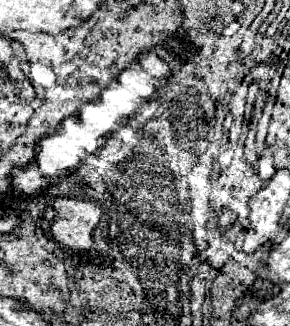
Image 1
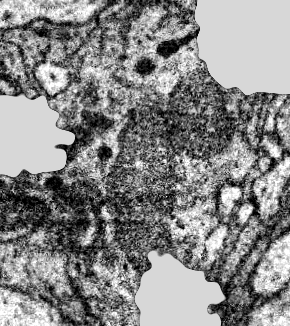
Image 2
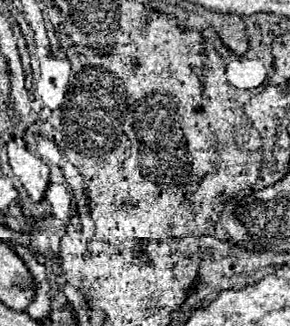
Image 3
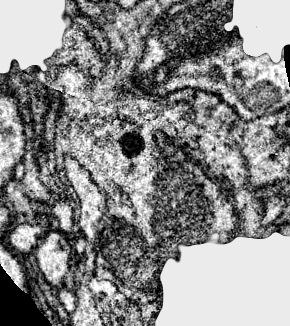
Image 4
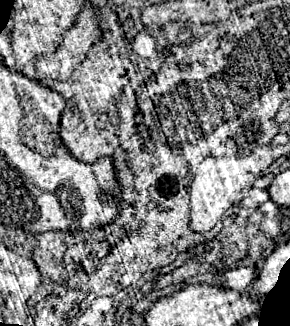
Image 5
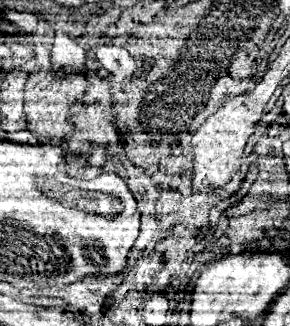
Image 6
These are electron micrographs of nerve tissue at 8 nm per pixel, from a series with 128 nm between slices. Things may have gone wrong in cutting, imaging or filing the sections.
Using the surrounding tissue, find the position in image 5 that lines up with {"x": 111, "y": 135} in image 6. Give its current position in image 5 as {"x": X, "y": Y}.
{"x": 132, "y": 117}

